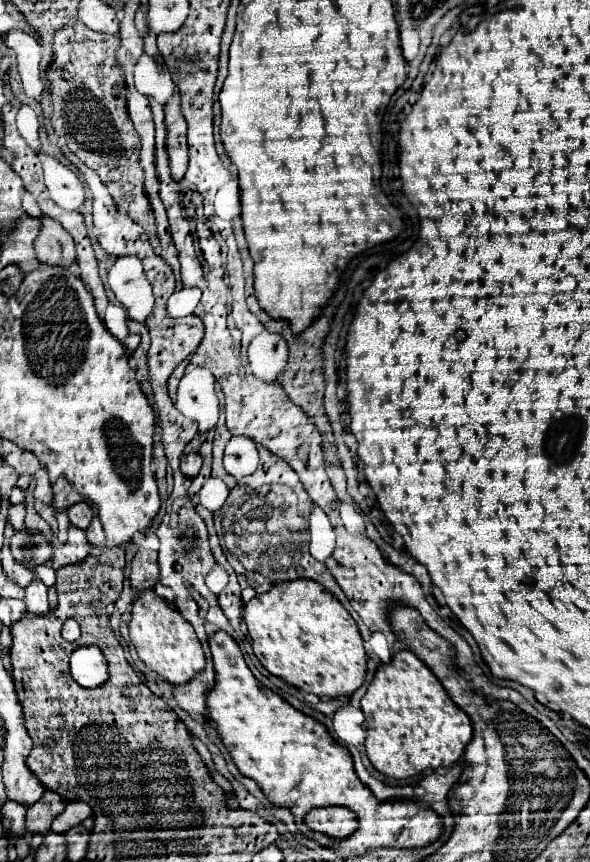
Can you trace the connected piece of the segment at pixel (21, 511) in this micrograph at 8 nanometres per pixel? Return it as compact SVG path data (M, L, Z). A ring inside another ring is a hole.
M19 503L19 505L9 505L9 513L7 513L7 523L15 529L15 531L21 531L25 529L25 505Z

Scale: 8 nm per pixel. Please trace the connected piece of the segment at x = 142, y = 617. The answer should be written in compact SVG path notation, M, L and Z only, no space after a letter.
M143 591L133 603L129 631L139 659L163 681L171 685L185 685L205 669L205 655L193 627L155 591Z

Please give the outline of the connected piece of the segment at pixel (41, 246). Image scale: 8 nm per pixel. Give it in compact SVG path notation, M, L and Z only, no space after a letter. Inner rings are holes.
M43 217L41 221L41 233L35 241L35 253L41 263L65 269L69 269L77 259L71 235L63 227L59 227L51 217Z

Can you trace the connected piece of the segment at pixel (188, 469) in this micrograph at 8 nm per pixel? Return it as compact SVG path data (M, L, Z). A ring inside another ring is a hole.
M197 451L185 453L185 455L181 457L181 471L183 471L185 477L189 477L189 479L197 477L199 469L201 469L201 455L199 455Z

